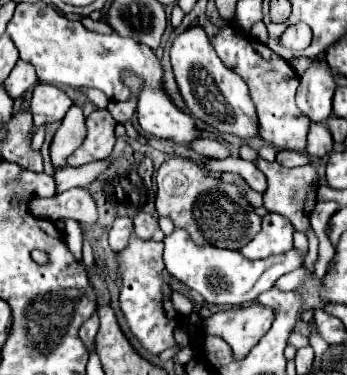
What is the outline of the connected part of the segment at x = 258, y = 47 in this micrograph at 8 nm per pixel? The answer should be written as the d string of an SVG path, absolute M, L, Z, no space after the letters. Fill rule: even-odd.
M222 21L218 35L212 39L212 45L218 53L218 57L222 59L222 63L236 71L236 75L240 75L252 95L254 107L256 107L256 115L258 115L258 131L260 137L274 145L276 149L292 149L292 151L304 151L306 149L306 135L308 135L308 117L298 111L294 95L296 95L296 87L298 87L298 77L294 73L294 69L278 55L272 55L270 59L264 61L264 47L262 43L250 39L250 37L236 37L234 35L234 23Z

